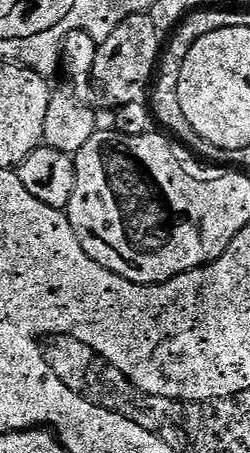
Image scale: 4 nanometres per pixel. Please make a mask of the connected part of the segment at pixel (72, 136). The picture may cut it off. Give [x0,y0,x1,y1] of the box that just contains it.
[43,32,98,154]

